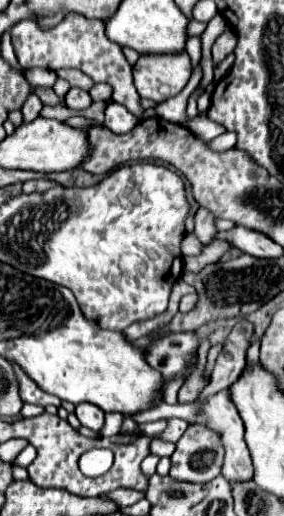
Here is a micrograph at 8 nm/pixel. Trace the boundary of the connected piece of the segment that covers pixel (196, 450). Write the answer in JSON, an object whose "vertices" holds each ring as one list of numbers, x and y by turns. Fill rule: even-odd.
{"vertices":[[190,424,176,442,170,476,186,482,210,482,220,476,224,444,220,434,204,424]]}

